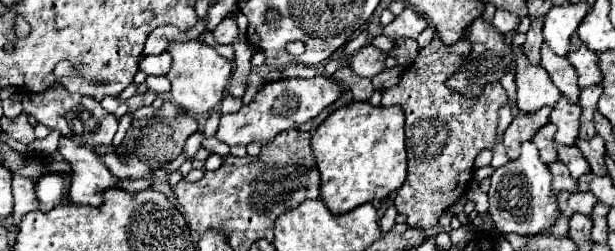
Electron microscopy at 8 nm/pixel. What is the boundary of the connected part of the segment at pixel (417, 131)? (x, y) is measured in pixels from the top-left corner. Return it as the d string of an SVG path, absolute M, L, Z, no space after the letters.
M437 36L433 42L419 50L419 56L405 68L401 80L383 92L381 106L399 104L405 112L405 136L409 170L405 184L395 194L395 208L407 218L413 228L433 228L439 216L449 210L467 190L473 174L473 160L481 150L493 150L497 144L497 110L507 102L507 92L499 82L485 86L479 102L465 102L463 96L445 88L447 76L451 76L469 54L469 42L445 46Z

